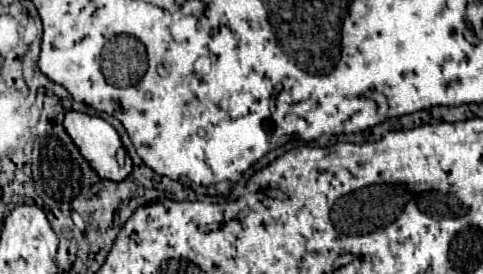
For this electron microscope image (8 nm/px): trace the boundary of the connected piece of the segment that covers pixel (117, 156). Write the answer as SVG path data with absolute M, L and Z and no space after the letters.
M69 111L65 115L65 131L69 133L69 137L73 139L73 143L77 145L79 153L87 159L87 163L91 165L91 169L101 179L123 181L123 179L127 179L131 175L133 161L131 161L131 157L127 153L123 153L123 143L119 139L119 133L105 119L93 117L93 115L85 115L85 113L77 113L77 111Z

